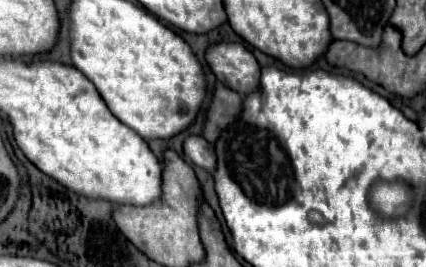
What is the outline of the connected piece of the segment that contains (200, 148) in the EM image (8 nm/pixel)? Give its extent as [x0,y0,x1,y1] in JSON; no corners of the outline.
[185,137,217,173]

